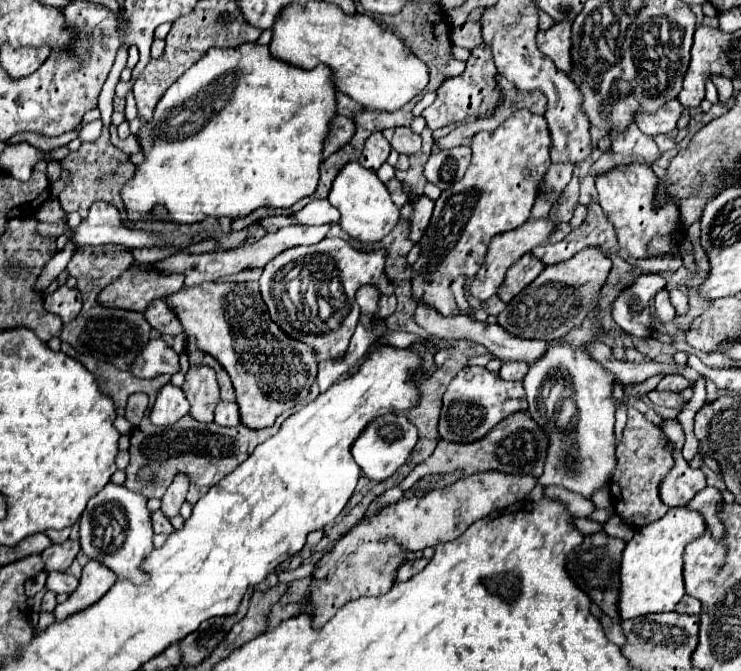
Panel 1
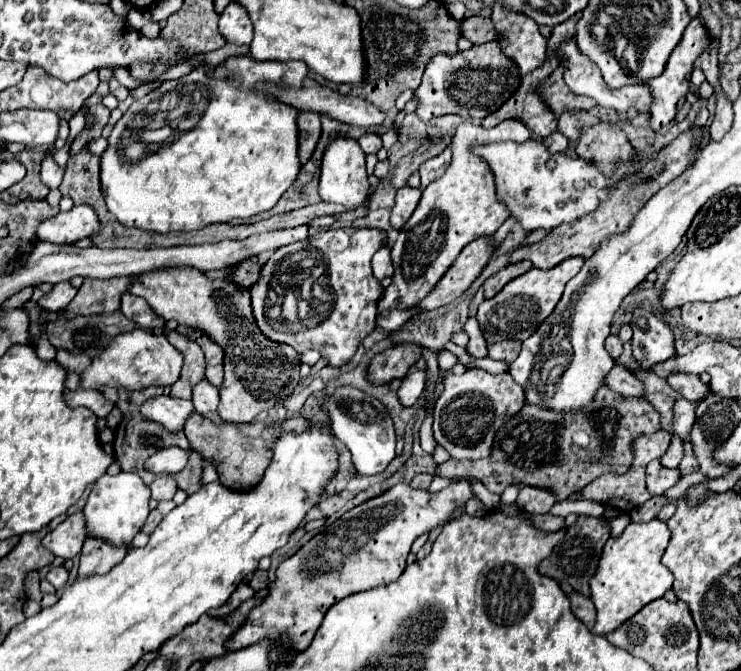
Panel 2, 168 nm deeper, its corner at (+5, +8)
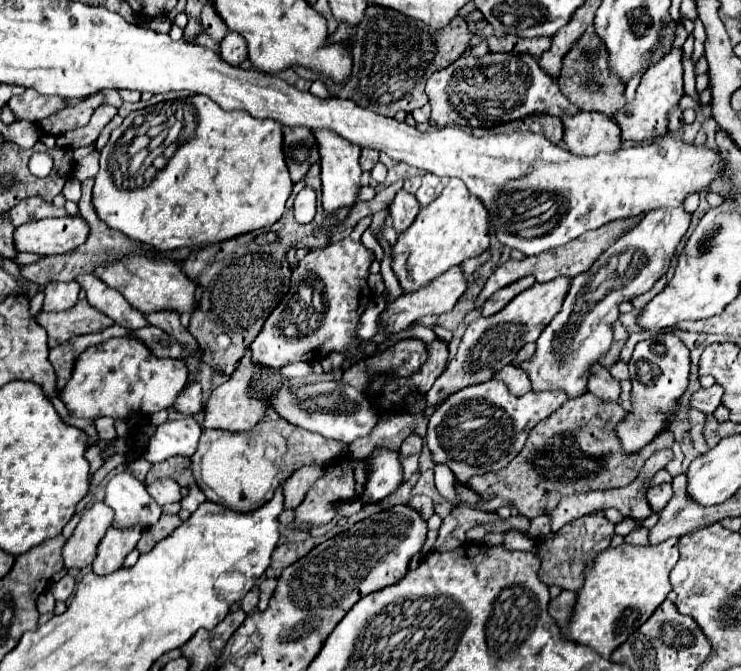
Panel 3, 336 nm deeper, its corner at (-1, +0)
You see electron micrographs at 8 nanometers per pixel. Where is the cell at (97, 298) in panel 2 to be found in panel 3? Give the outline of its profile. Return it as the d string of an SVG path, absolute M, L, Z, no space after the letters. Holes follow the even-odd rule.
M78 300L70 310L40 312L36 316L36 322L46 328L50 348L70 340L72 336L100 332L114 324L108 316L96 312L86 300Z

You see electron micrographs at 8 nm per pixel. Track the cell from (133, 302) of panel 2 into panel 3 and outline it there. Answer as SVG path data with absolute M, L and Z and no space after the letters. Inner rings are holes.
M82 274L78 278L74 278L80 288L86 290L86 300L90 302L90 306L94 306L96 310L100 310L102 314L110 316L118 326L136 330L140 326L146 326L146 318L142 312L134 310L124 298L122 294L118 294L114 288L106 286L102 280L98 280L94 274Z

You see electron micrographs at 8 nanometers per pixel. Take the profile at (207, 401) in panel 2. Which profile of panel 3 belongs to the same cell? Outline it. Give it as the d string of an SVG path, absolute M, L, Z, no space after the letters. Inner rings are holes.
M190 382L182 388L182 394L178 394L174 402L174 410L186 416L194 416L202 410L202 388L198 382Z

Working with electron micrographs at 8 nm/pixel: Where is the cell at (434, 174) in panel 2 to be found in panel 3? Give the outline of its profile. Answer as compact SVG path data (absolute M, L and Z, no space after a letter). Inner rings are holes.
M424 174L422 176L422 186L416 192L416 200L420 202L420 206L428 206L430 202L434 202L440 192L444 190L444 186L448 184L448 178L440 178L434 174Z

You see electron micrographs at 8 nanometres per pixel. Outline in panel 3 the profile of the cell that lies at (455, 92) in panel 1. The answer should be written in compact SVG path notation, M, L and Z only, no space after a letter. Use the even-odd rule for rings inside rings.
M488 52L482 58L464 54L450 66L434 72L426 84L428 104L432 106L430 126L470 126L490 128L496 124L514 122L526 116L562 116L576 114L578 108L568 104L554 76L544 72L538 60L530 54L500 54Z

